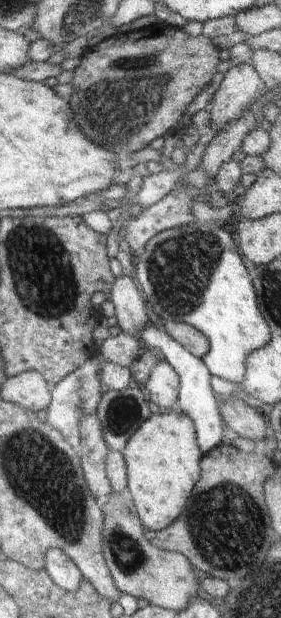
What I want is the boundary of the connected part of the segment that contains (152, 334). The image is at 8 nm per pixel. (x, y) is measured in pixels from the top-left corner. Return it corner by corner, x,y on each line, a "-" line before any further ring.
146,325
138,331
137,337
144,341
144,349
154,349
161,354
161,357
170,363
170,367
176,371
179,378
179,396
178,403
183,412
191,417
193,426
195,427
195,436
198,447
202,453
210,453
211,449
225,443
222,437
222,422
220,412
220,401
215,398
213,389
211,388
211,375
206,369
206,365
202,362
202,358
192,355
186,351
178,341
174,341
167,333
164,333
153,325

